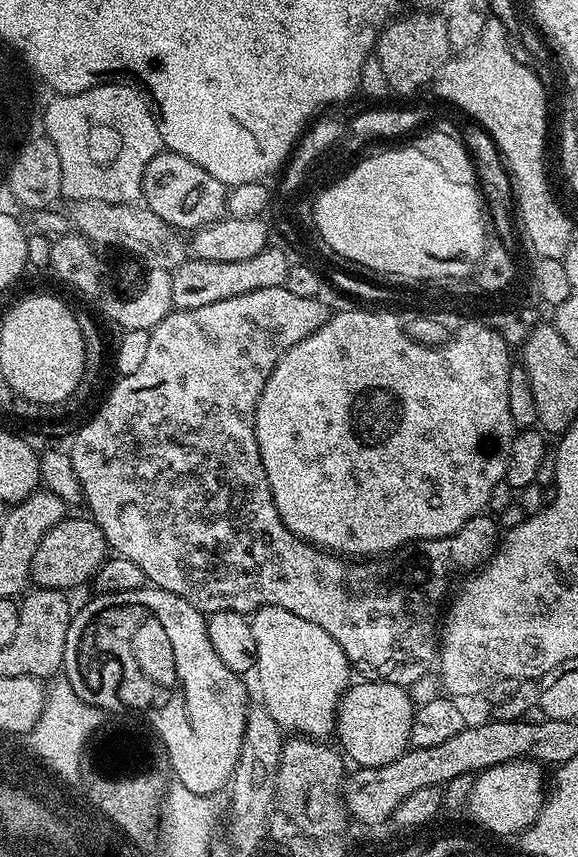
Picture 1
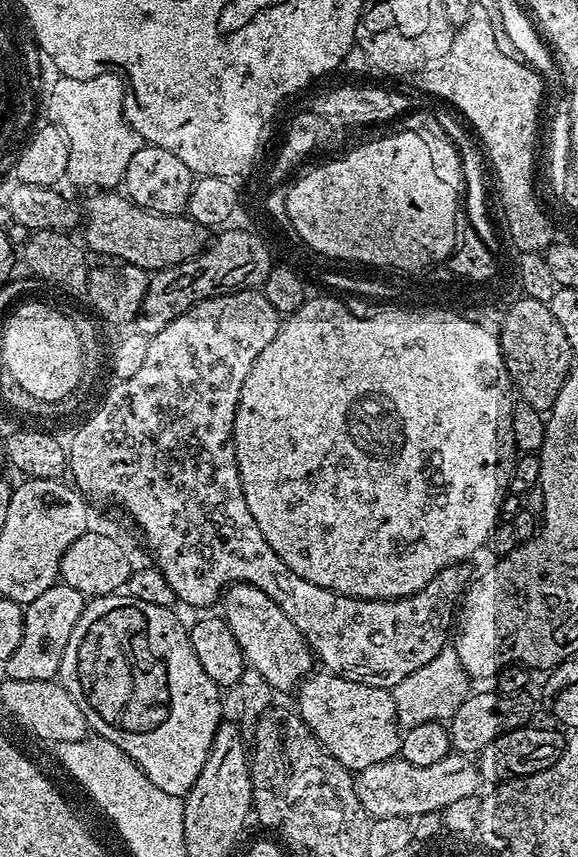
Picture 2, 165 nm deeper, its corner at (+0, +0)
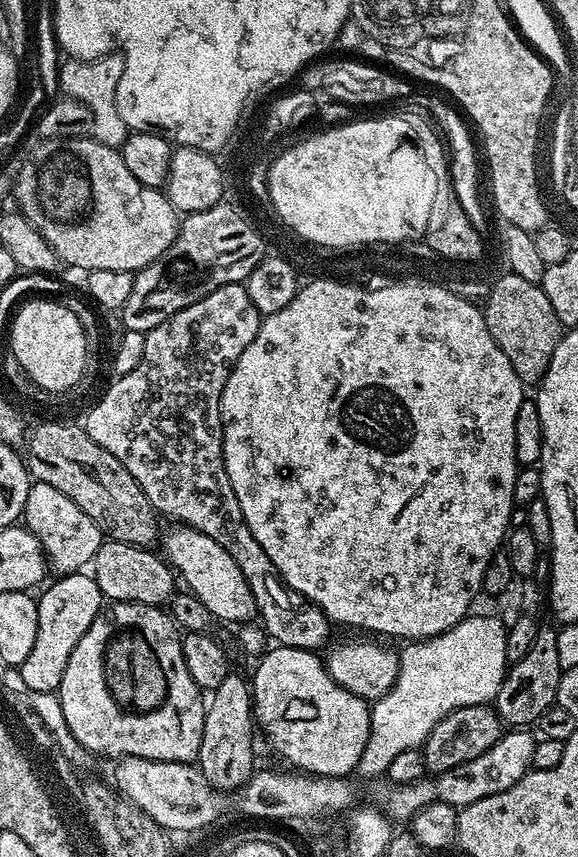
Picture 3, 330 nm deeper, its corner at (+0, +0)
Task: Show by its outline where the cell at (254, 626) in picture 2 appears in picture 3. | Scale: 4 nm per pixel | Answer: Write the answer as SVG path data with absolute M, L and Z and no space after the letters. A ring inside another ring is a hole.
M187 526L178 530L180 531L169 534L168 541L166 536L163 541L164 548L172 558L171 565L178 569L178 572L180 568L181 574L188 582L188 590L198 601L199 607L209 617L212 615L220 620L233 620L236 626L251 621L251 616L255 617L258 612L256 599L242 570L238 570L238 562L234 562L234 558L230 558L230 554L226 554L226 550L222 550L222 546L214 542L214 538L195 532Z

